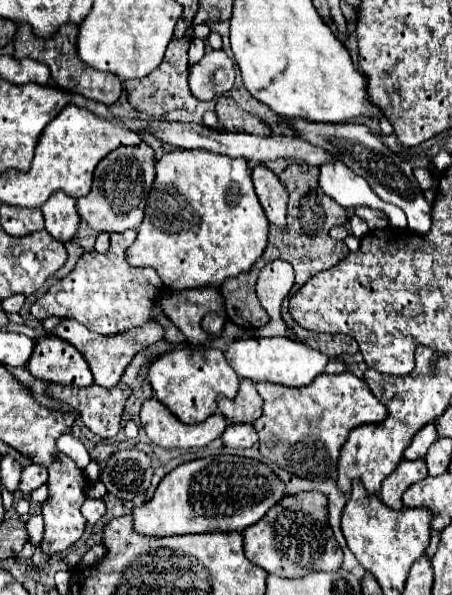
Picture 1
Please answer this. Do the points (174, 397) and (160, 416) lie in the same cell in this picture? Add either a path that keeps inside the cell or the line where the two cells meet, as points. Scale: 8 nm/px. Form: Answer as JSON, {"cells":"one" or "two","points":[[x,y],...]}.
{"cells":"two","points":[[153,398],[156,398],[162,405],[165,405],[186,425],[202,423],[202,421],[205,421],[217,412]]}

